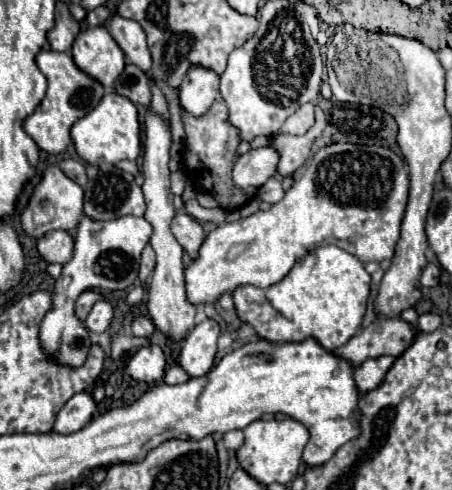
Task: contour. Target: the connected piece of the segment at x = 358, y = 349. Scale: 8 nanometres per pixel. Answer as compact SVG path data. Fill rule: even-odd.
M378 317L372 325L356 333L344 347L334 353L348 359L354 367L364 363L368 355L392 355L398 357L414 341L416 329L402 317Z

